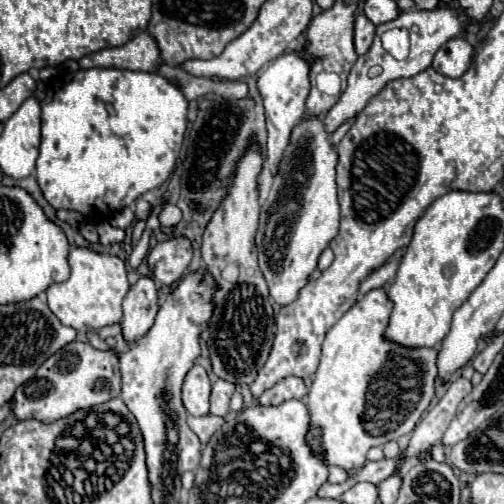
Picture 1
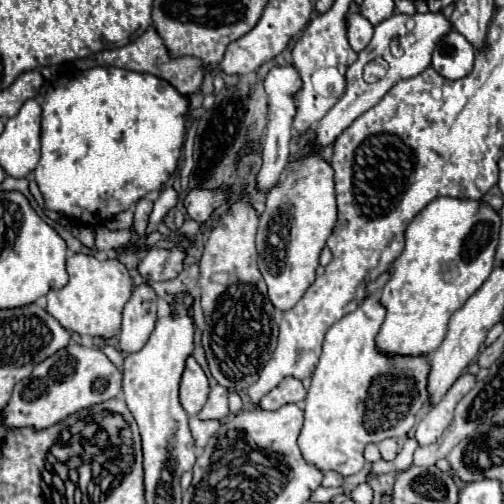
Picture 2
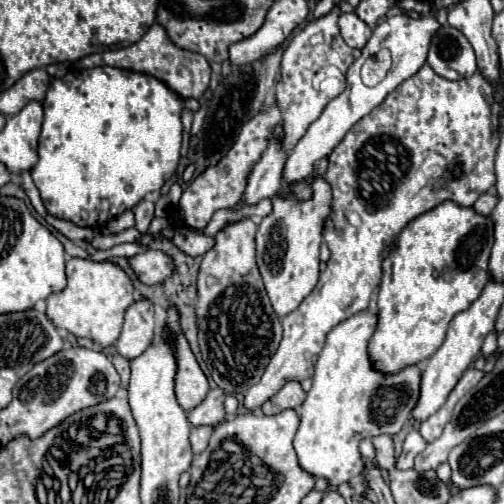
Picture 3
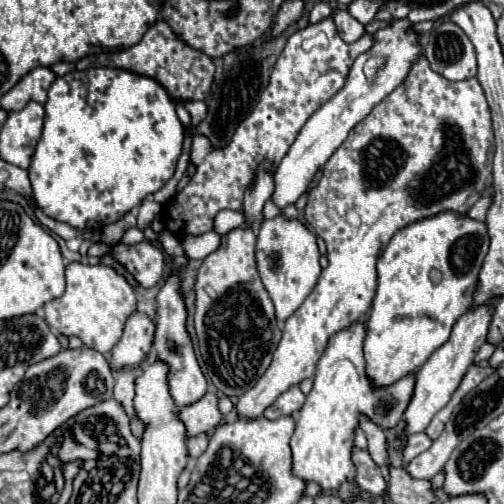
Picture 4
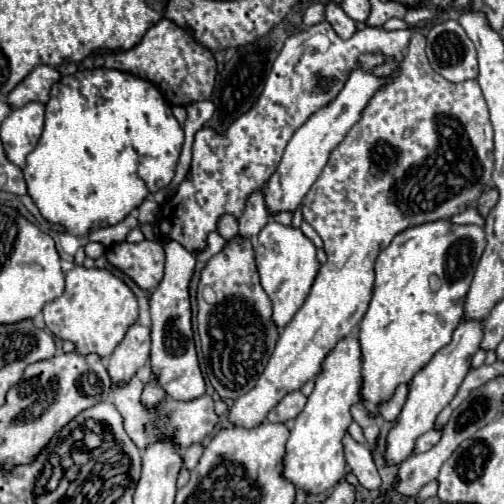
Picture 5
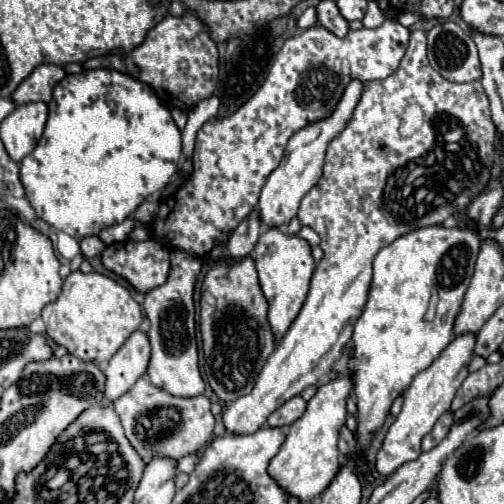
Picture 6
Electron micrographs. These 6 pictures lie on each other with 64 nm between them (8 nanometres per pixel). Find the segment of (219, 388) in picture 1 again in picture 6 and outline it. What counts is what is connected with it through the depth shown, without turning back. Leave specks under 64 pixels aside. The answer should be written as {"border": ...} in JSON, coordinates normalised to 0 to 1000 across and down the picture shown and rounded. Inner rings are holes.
{"border":[[[274,750],[250,782],[230,790],[226,810],[242,833],[250,869],[286,917],[302,913],[302,905],[341,905],[353,913],[369,901],[393,897],[393,889],[409,885],[425,853],[425,825],[409,786],[349,790],[286,750]]]}

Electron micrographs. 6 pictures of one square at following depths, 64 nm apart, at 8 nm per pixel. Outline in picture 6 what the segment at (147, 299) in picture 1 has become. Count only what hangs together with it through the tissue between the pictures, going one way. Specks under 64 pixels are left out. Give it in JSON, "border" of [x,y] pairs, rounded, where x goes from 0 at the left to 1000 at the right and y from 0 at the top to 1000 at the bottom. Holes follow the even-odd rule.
{"border":[[[266,655],[242,690],[206,726],[210,790],[230,794],[262,770],[262,762],[290,738],[298,714],[298,679],[282,655]]]}

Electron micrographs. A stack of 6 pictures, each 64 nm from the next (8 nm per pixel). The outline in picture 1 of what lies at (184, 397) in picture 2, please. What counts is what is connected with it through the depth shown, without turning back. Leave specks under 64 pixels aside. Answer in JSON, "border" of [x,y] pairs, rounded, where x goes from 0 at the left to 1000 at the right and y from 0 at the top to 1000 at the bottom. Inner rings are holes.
{"border":[[[393,722],[373,738],[361,770],[361,798],[381,825],[413,825],[417,817],[417,754]]]}

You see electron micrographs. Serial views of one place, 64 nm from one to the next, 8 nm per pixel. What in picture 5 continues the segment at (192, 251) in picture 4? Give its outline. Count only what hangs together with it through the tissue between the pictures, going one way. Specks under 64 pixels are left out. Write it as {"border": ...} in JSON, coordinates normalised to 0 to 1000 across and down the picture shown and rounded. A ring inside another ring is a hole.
{"border":[[[417,460],[409,472],[409,488],[401,496],[389,496],[385,508],[397,520],[413,520],[421,508],[429,508],[429,500],[437,500],[437,492],[444,492],[448,476],[433,464],[433,460]]]}

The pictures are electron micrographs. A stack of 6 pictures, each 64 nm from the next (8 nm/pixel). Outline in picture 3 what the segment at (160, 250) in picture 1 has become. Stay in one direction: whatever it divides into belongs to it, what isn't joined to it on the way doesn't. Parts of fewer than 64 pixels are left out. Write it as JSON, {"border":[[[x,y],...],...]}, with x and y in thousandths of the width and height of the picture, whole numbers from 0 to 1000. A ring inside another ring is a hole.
{"border":[[[302,492],[286,504],[258,512],[258,528],[274,544],[274,552],[294,567],[337,552],[345,540],[341,512],[317,496],[302,496]]]}

